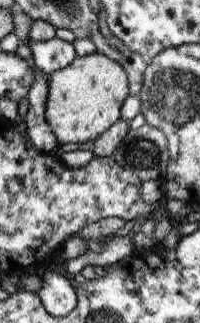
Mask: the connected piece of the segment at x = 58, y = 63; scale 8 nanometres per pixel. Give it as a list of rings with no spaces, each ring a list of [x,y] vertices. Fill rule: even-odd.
[[[55,37],[45,42],[29,41],[34,66],[45,73],[61,70],[69,66],[77,56],[72,43]]]

